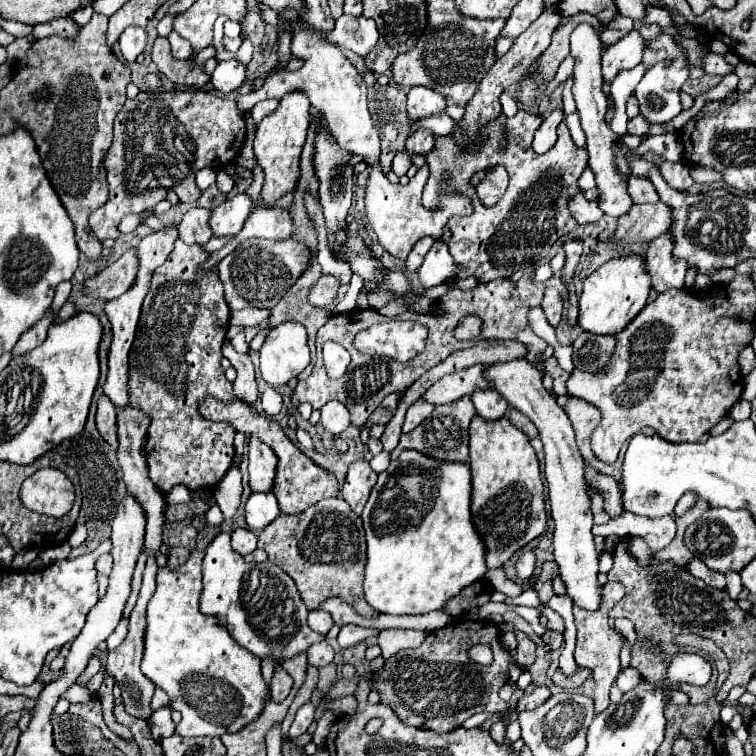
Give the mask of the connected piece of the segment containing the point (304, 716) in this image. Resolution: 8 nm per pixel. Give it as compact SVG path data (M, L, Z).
M306 702L298 712L296 712L296 718L290 726L290 732L288 736L300 736L308 730L308 726L314 722L314 712L316 712L316 706L312 702Z

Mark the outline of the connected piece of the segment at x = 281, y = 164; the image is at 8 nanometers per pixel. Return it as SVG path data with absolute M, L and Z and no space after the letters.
M290 92L284 96L270 116L266 116L254 136L254 154L258 166L264 170L264 186L262 200L264 206L274 206L284 194L292 194L296 190L296 180L300 178L300 154L306 142L306 130L310 122L310 102L304 92Z

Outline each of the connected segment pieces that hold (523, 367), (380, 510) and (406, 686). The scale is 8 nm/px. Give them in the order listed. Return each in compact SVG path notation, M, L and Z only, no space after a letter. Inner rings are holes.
M510 360L492 364L486 376L494 382L494 388L508 400L510 406L526 414L538 428L538 436L544 444L544 474L548 480L548 496L554 518L554 562L558 564L558 574L566 586L566 594L572 604L584 610L598 610L602 604L602 586L598 584L598 552L592 536L592 512L590 512L590 494L584 480L584 460L578 452L574 430L556 404L552 394L542 386L542 372L536 370L526 360Z
M402 454L392 464L390 476L408 476L410 472L436 472L436 498L432 510L424 516L422 524L398 534L388 534L386 518L386 484L374 486L364 506L362 522L366 530L368 558L364 576L366 602L380 614L426 614L444 610L448 600L460 594L462 588L482 580L486 574L484 544L474 530L470 514L472 476L466 464L436 462L420 456L412 462L412 454Z
M456 620L446 628L430 632L422 646L400 650L390 660L386 660L382 672L374 674L372 688L380 692L382 702L388 704L402 722L434 732L456 730L476 712L506 710L508 704L500 700L498 692L510 678L510 662L508 652L504 650L498 636L500 630L490 620ZM478 642L490 644L496 660L494 664L482 666L468 658L468 648ZM424 690L428 690L428 694L424 694Z

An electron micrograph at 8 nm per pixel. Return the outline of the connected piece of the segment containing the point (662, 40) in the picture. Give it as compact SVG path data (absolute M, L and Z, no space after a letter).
M661 34L653 41L645 41L645 47L651 50L666 49L669 54L666 60L658 62L656 66L646 70L644 78L640 80L640 84L634 90L634 96L638 98L640 114L650 124L666 124L666 122L670 122L674 116L678 116L682 112L682 106L680 106L680 86L688 80L688 60L682 54L682 50L676 48L672 37L667 34Z

